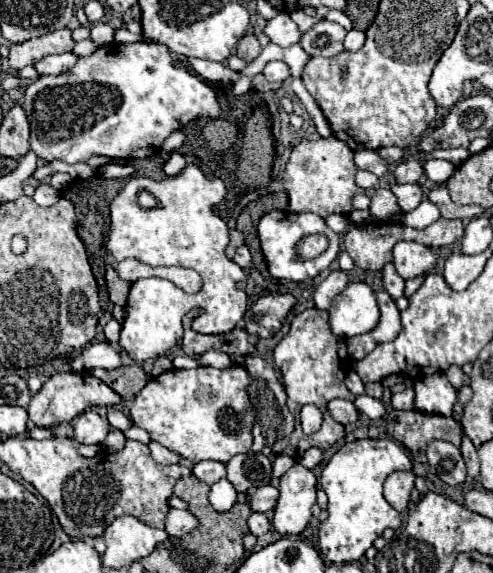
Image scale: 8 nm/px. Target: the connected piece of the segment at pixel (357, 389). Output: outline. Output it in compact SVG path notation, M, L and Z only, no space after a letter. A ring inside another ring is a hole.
M350 372L350 374L346 376L346 386L348 386L348 390L350 390L354 396L364 394L364 384L362 384L362 380L360 380L360 376L358 376L356 372Z

